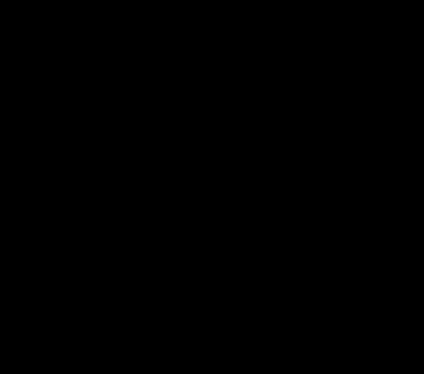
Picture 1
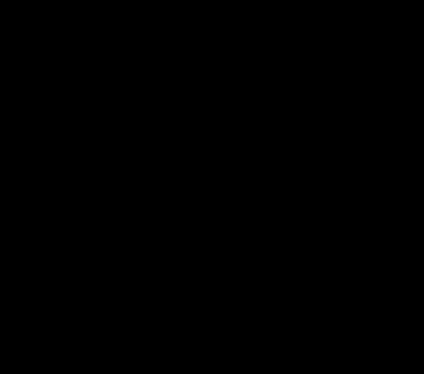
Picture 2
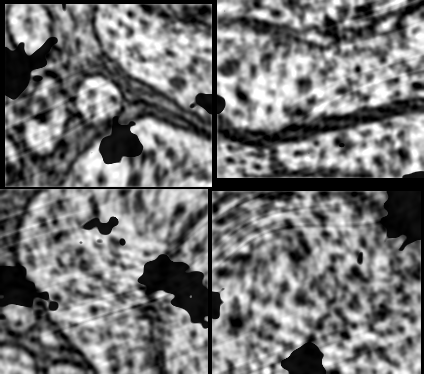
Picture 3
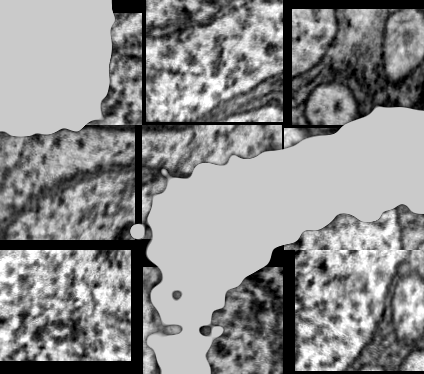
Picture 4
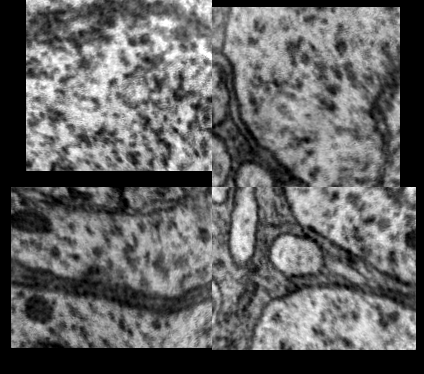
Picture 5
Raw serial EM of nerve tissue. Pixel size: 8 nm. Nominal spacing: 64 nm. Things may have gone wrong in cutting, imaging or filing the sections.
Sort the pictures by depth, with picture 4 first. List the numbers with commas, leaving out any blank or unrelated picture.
4, 3, 5

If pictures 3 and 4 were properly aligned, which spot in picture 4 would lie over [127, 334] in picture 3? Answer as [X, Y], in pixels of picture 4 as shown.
[310, 326]

